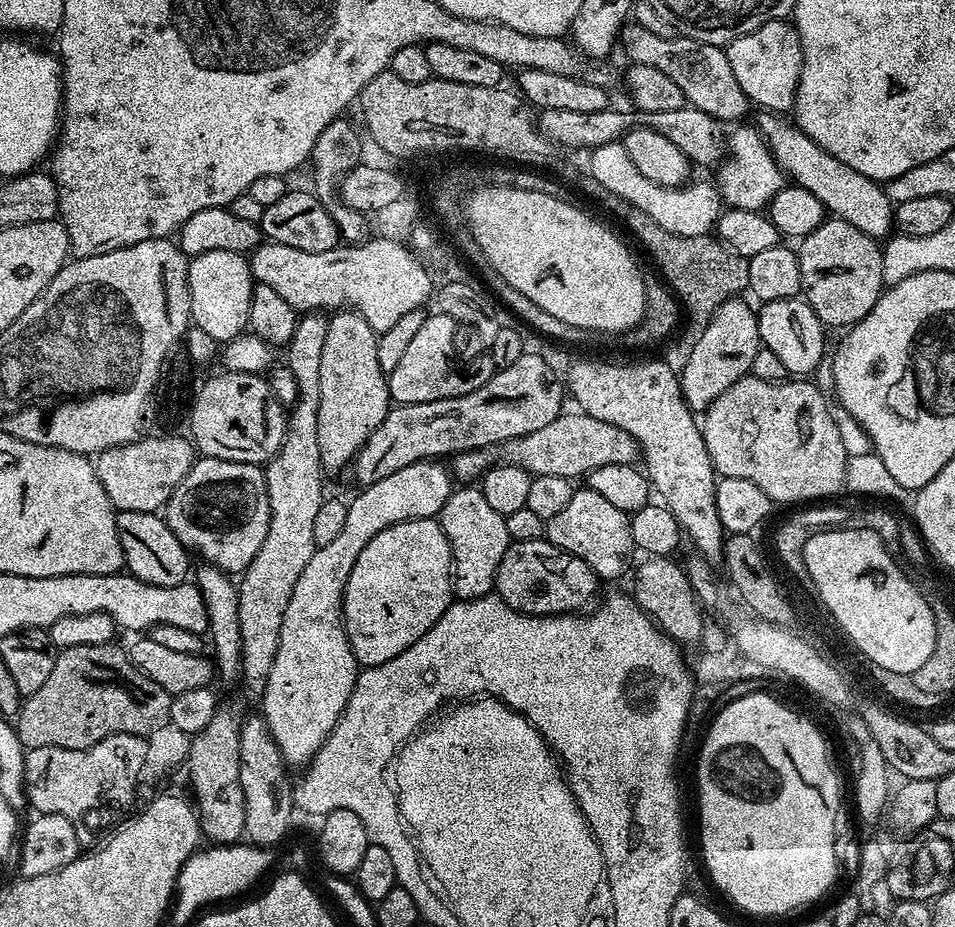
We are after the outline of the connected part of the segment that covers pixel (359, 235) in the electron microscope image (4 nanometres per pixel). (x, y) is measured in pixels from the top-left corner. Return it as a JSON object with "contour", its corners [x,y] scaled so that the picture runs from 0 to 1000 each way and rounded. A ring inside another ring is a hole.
{"contour":[[[363,127],[346,132],[346,136],[341,136],[341,140],[337,140],[337,145],[333,149],[325,169],[325,182],[327,181],[327,190],[331,193],[329,209],[335,215],[337,222],[341,222],[341,227],[350,235],[350,239],[354,244],[357,256],[364,261],[380,260],[387,250],[386,234],[382,230],[362,222],[356,214],[355,202],[357,194],[360,193],[360,189],[365,183],[378,176],[378,173],[377,147],[373,143],[372,136]]]}

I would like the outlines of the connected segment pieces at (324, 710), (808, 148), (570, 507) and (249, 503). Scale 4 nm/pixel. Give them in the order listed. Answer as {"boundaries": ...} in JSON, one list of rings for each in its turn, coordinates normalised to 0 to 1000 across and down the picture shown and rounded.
{"boundaries":[[[[452,494],[439,496],[429,503],[421,503],[421,507],[413,507],[413,511],[399,516],[397,520],[378,525],[377,532],[364,539],[362,564],[359,565],[354,580],[350,580],[342,589],[332,591],[325,606],[320,606],[320,615],[316,615],[312,629],[308,632],[308,641],[304,641],[304,650],[299,653],[291,706],[287,710],[287,718],[283,718],[283,731],[274,748],[274,771],[281,780],[287,800],[291,800],[295,809],[298,824],[321,826],[327,823],[331,810],[350,787],[373,739],[375,717],[360,679],[360,633],[366,624],[366,615],[371,615],[371,606],[375,606],[375,598],[383,593],[383,585],[387,585],[387,580],[400,576],[400,572],[408,567],[426,561],[450,561],[460,558],[463,546],[467,546],[467,537],[471,537],[475,529],[472,508],[461,501],[464,499]]],[[[800,123],[794,133],[794,141],[804,153],[804,160],[813,172],[813,177],[821,184],[822,191],[828,192],[839,203],[848,205],[857,218],[861,218],[864,225],[874,236],[890,239],[903,252],[914,257],[926,257],[936,246],[936,221],[927,209],[925,202],[918,195],[898,188],[898,183],[890,183],[886,175],[877,175],[861,157],[857,157],[832,133],[823,131],[813,123]]],[[[614,524],[604,525],[597,543],[572,562],[572,581],[601,598],[601,602],[609,602],[609,606],[614,606],[614,611],[618,611],[629,627],[645,626],[653,620],[657,622],[664,608],[662,599],[668,595],[664,576],[660,576],[659,553],[647,550],[647,546]]],[[[223,492],[206,495],[195,516],[186,520],[182,533],[178,533],[170,556],[186,585],[204,599],[206,595],[213,607],[228,611],[240,619],[254,619],[266,606],[266,598],[274,593],[283,567],[276,505]]]]}

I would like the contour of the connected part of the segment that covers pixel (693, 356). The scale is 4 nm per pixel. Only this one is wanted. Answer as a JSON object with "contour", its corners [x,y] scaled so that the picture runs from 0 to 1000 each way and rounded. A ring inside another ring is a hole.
{"contour":[[[779,321],[756,326],[756,330],[748,334],[748,339],[736,354],[737,359],[726,369],[725,376],[716,388],[716,398],[713,396],[710,401],[716,433],[729,447],[737,446],[746,437],[748,429],[752,429],[752,425],[764,421],[769,412],[786,402],[790,382],[794,382],[798,374],[792,337]]]}

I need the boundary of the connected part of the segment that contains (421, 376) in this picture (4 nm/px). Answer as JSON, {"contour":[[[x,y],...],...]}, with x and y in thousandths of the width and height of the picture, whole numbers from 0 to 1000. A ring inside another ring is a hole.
{"contour":[[[458,335],[445,340],[438,361],[430,367],[417,395],[413,395],[413,399],[405,402],[407,425],[415,436],[459,434],[463,429],[480,429],[499,420],[499,409],[493,410],[490,406],[480,408],[475,399],[472,384],[477,378],[477,358],[480,359],[480,351],[475,343]]]}

